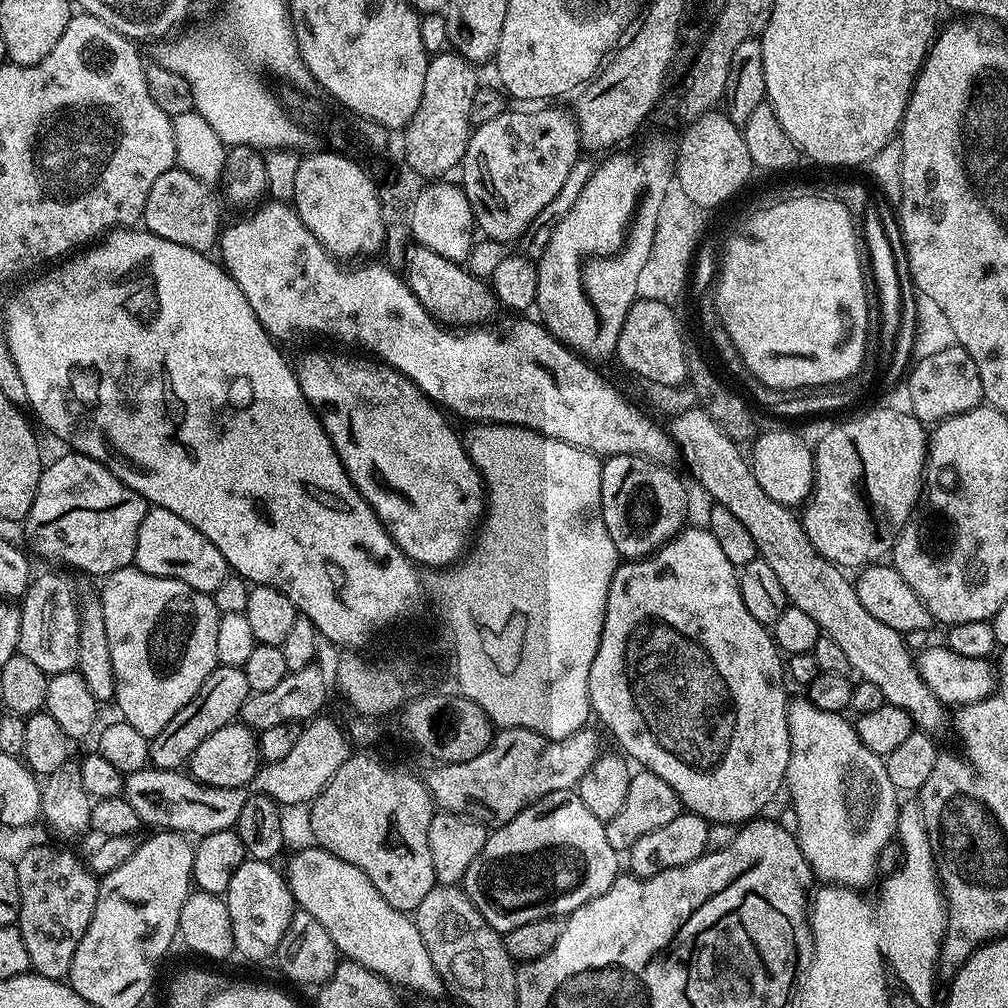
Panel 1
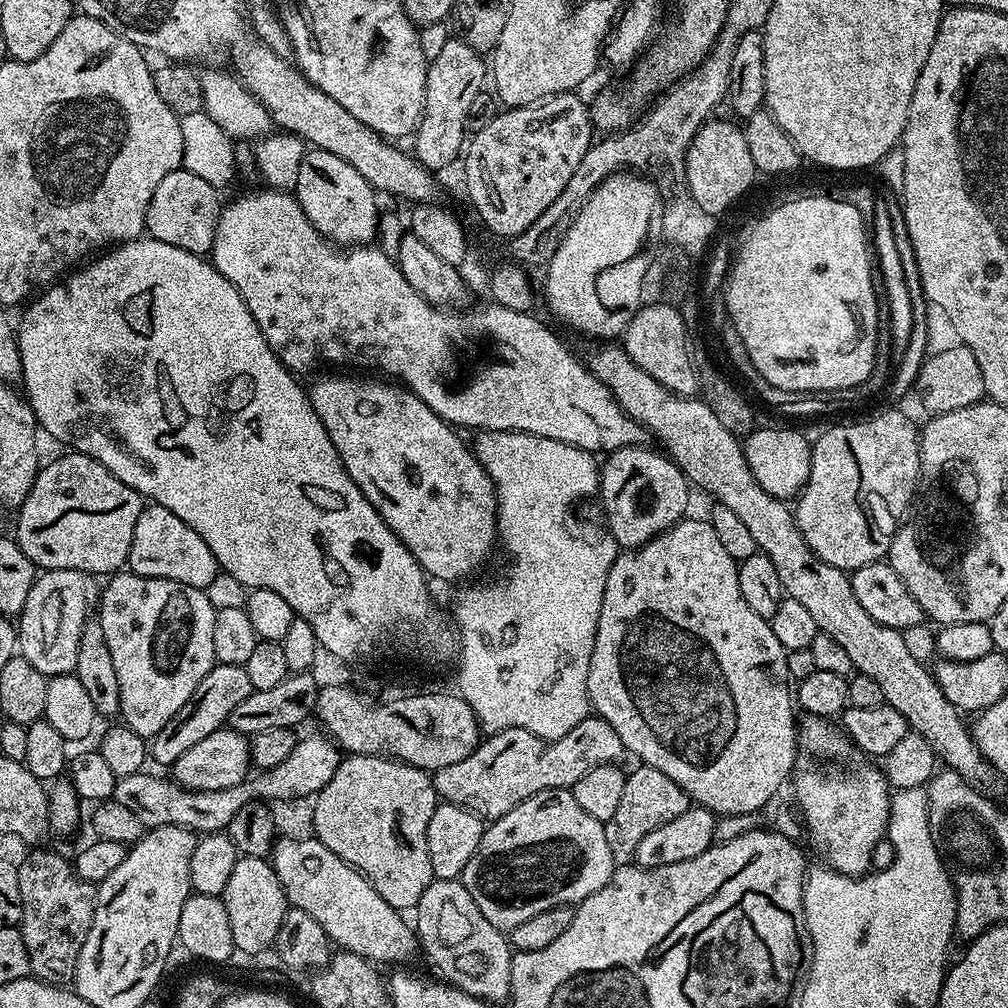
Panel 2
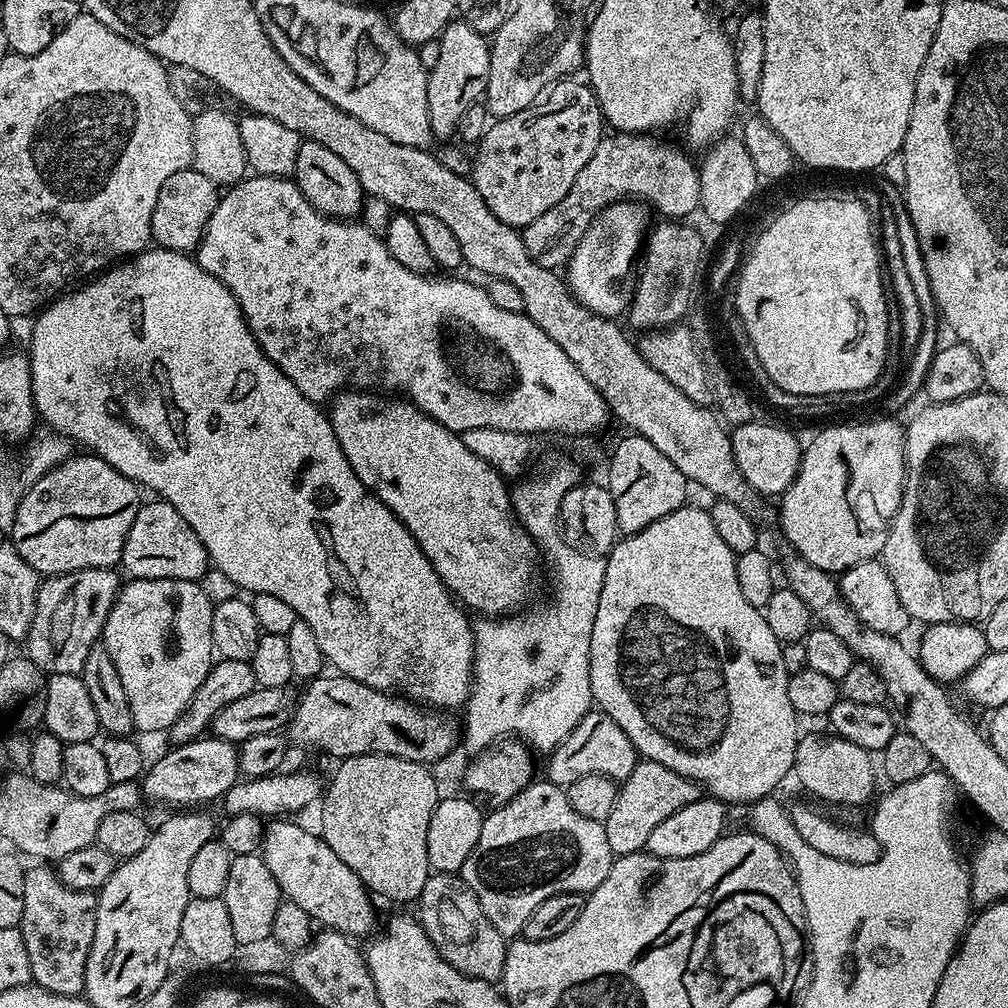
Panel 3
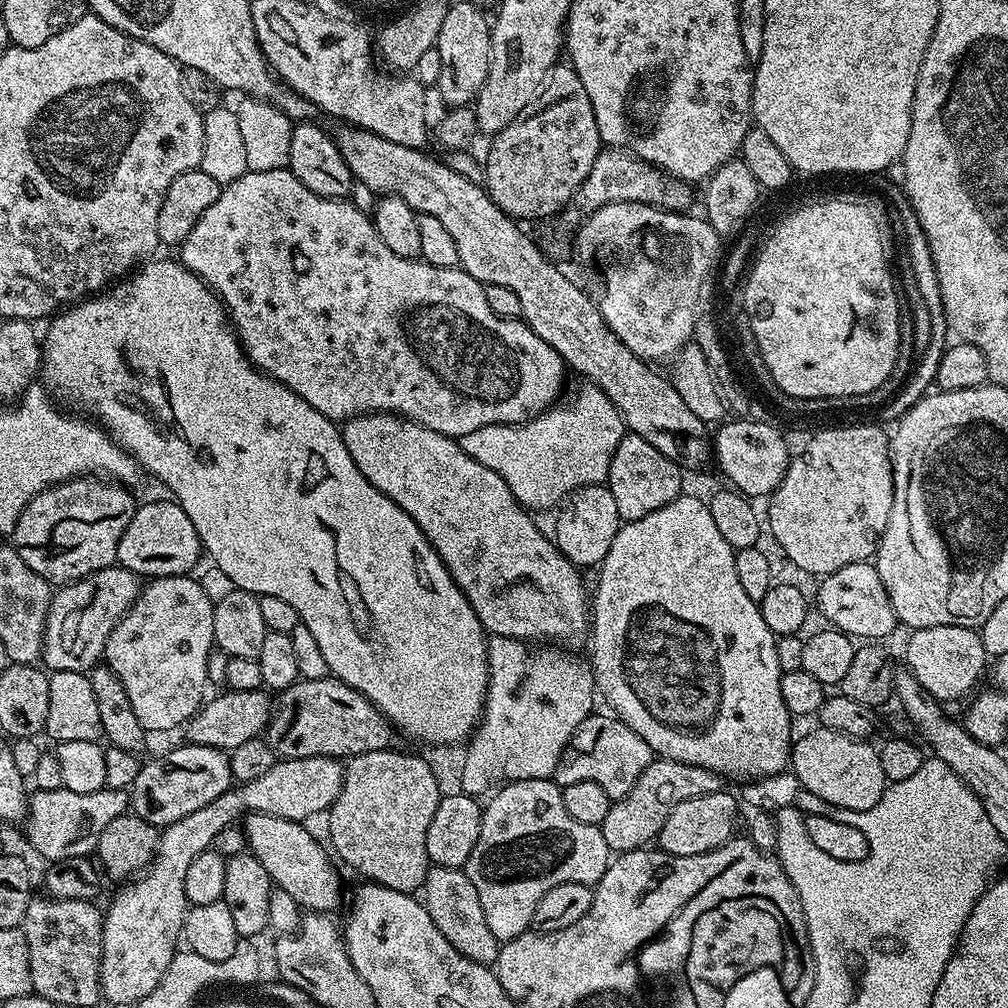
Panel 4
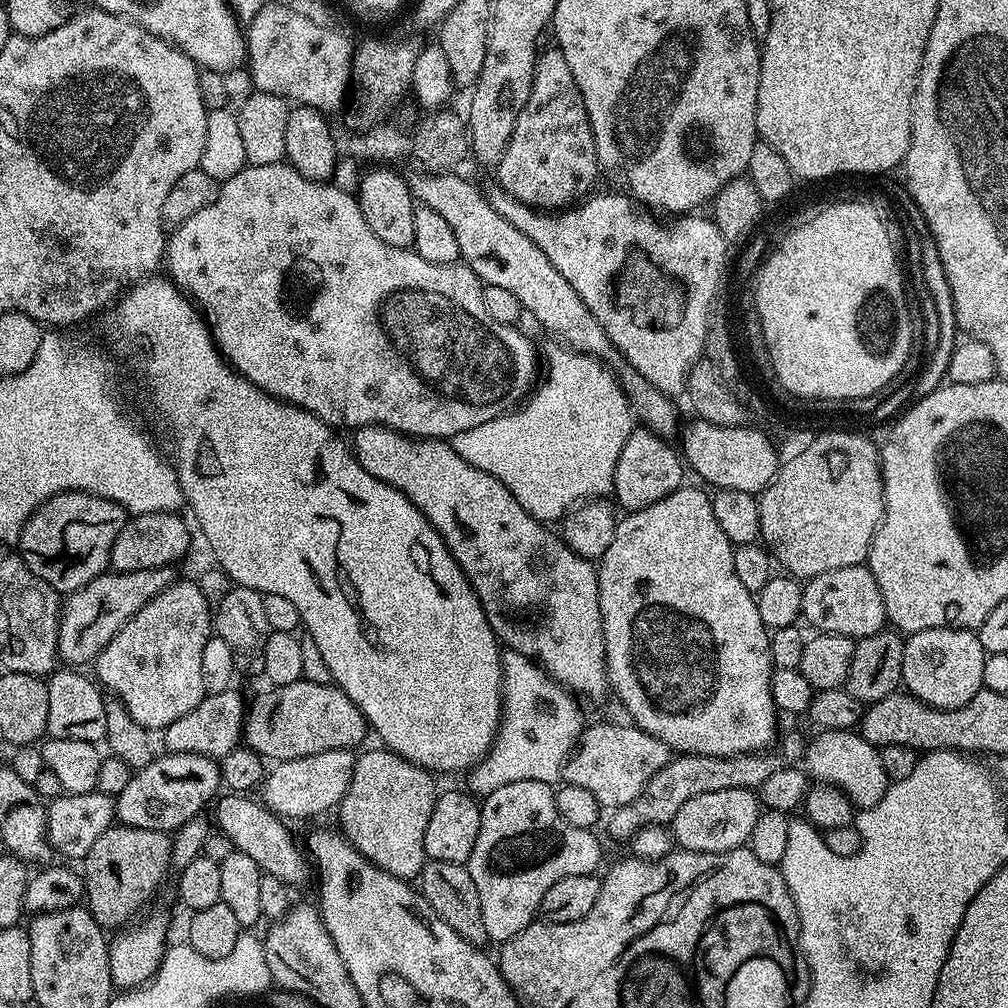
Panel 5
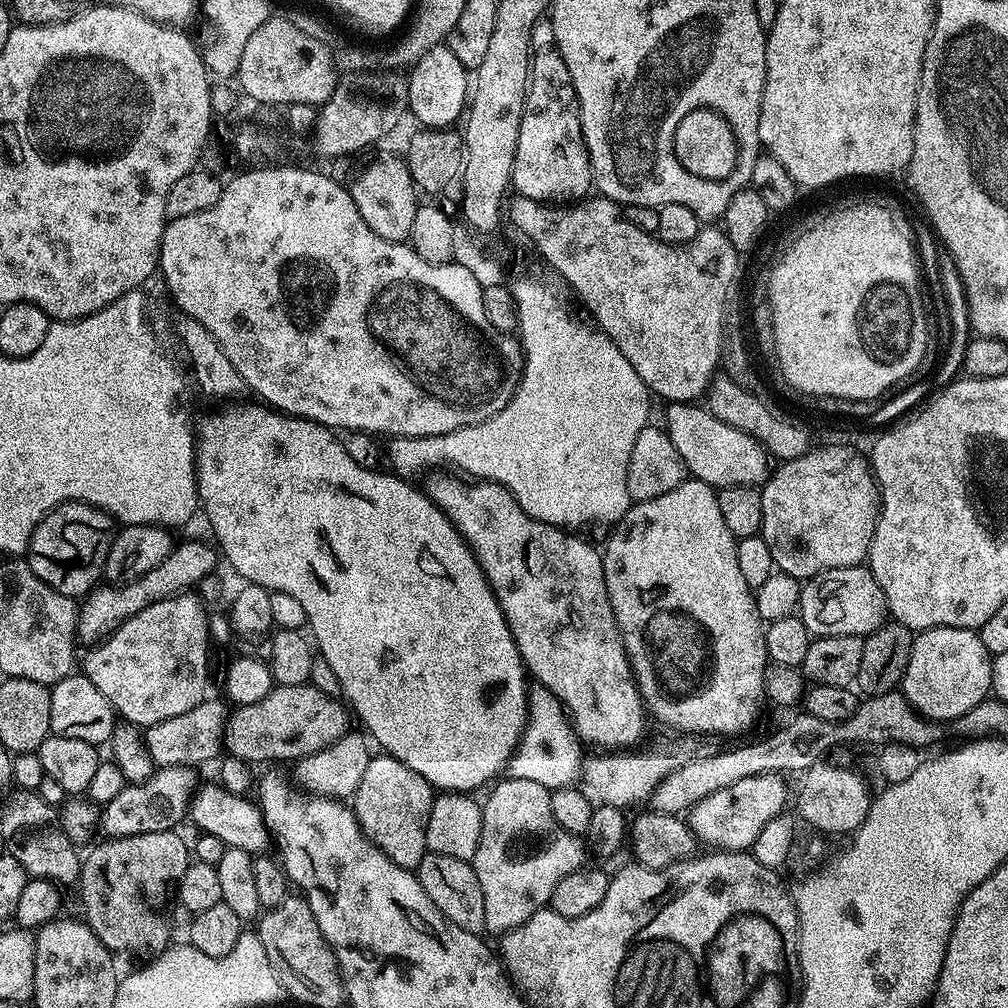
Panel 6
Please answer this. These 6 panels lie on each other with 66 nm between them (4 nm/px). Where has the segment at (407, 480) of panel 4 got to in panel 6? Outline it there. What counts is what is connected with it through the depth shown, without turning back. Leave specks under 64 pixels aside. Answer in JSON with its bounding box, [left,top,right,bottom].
[426,472,646,750]

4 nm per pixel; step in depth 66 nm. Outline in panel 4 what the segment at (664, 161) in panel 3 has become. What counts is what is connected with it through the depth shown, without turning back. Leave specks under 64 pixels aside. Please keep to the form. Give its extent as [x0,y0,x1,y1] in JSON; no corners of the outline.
[556,148,693,236]

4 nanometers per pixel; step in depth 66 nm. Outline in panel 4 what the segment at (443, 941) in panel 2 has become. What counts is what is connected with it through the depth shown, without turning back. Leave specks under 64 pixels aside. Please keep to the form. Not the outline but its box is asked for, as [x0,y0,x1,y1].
[422,867,501,965]

